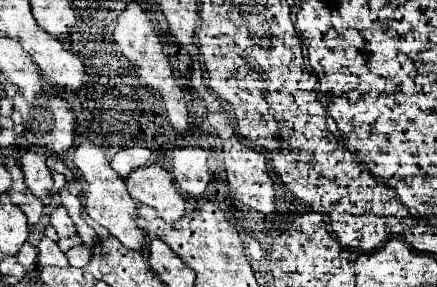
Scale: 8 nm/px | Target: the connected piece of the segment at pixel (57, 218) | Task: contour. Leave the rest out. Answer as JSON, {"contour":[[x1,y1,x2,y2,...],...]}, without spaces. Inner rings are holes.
{"contour":[[62,205,52,211,50,223,52,223,52,227,58,231,60,237,72,237,72,235,76,235,76,227,74,227,72,219,68,217,68,213,66,213,66,209,64,209]]}

